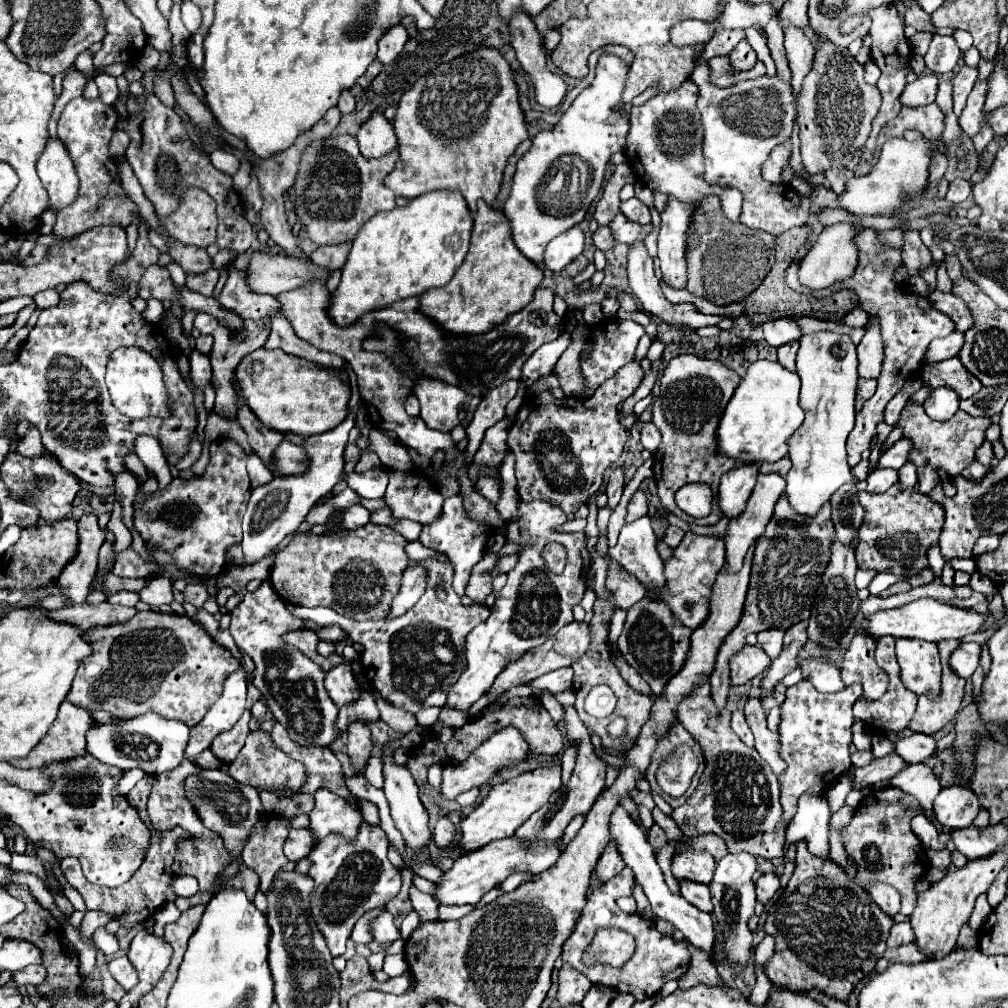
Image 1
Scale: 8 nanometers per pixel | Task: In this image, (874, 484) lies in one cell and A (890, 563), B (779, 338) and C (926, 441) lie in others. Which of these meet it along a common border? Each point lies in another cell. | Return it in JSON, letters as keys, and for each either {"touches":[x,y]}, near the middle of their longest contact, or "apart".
{"A":{"touches":[882,491]},"B":"apart","C":"apart"}

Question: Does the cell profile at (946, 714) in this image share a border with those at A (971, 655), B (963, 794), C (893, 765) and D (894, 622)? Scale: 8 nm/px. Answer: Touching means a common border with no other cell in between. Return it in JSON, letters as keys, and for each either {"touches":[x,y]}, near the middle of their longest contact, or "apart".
{"A":{"touches":[950,663]},"B":"apart","C":"apart","D":{"touches":[949,639]}}

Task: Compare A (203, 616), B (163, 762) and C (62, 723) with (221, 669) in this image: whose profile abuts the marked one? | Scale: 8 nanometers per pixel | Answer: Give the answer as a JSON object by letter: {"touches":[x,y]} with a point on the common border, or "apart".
{"A":{"touches":[203,628]},"B":{"touches":[156,714]},"C":{"touches":[76,705]}}

